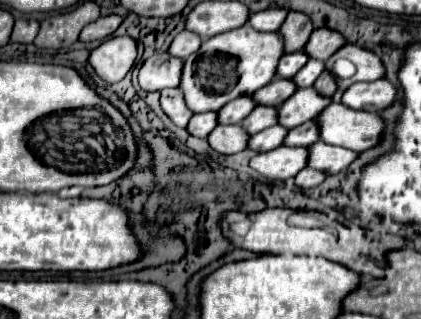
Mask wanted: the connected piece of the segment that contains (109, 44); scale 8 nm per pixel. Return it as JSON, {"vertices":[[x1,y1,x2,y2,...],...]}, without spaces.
{"vertices":[[130,36,106,38,88,56,88,64,94,68,100,80,108,86,120,82,136,60,136,42]]}

